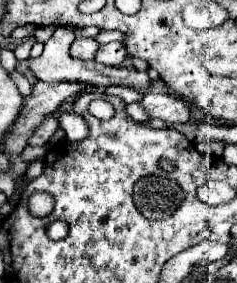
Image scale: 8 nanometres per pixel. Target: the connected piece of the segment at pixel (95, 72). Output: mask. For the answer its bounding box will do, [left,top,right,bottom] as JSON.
[28,28,150,90]

